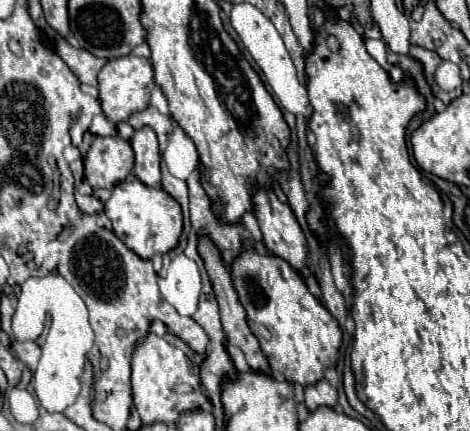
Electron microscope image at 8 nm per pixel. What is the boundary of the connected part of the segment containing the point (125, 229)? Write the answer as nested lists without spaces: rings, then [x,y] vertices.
[[[127,178],[113,188],[109,200],[105,202],[105,214],[113,224],[115,236],[127,248],[147,260],[153,258],[155,252],[165,254],[175,248],[183,230],[181,206],[163,188],[145,186],[137,178]]]

